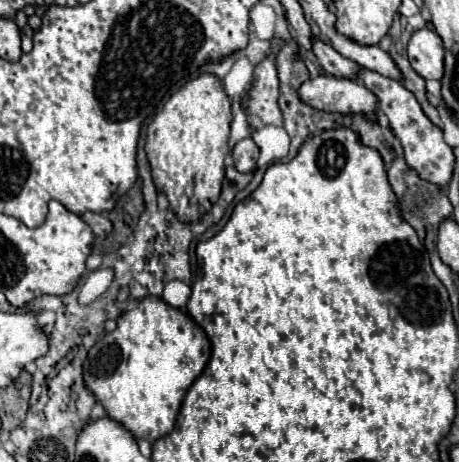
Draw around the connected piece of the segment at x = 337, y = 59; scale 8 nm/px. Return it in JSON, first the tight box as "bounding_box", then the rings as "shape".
{"bounding_box":[312,37,360,79],"shape":[[[312,37],[312,41],[314,41],[312,51],[328,75],[338,77],[338,79],[356,79],[358,77],[358,73],[360,73],[358,63],[338,55],[338,51],[334,51],[330,45],[318,41],[316,37]]]}

